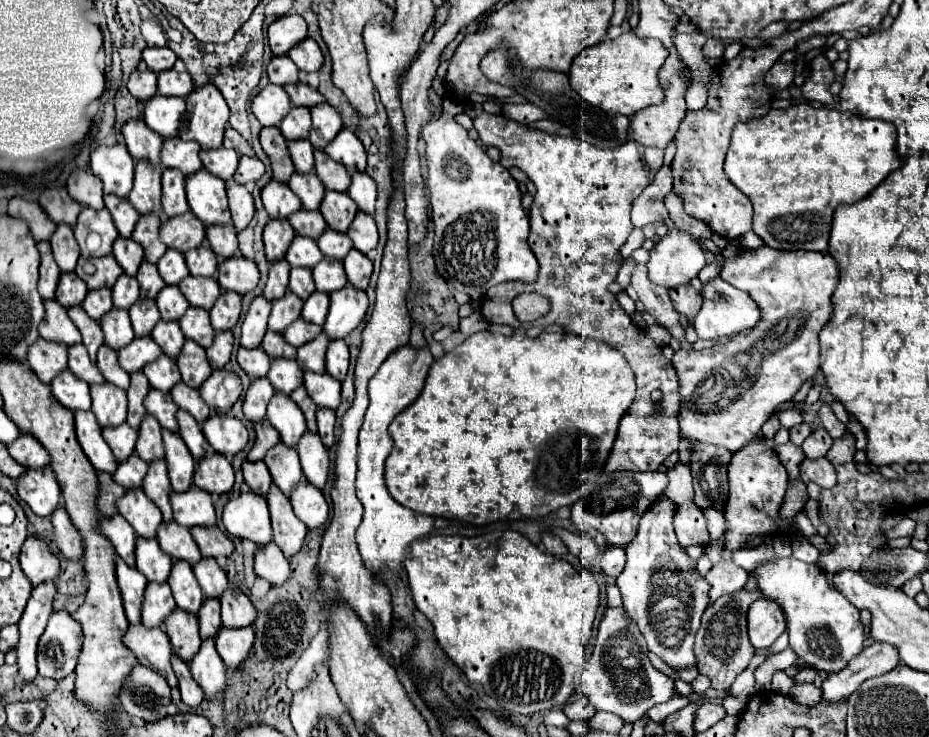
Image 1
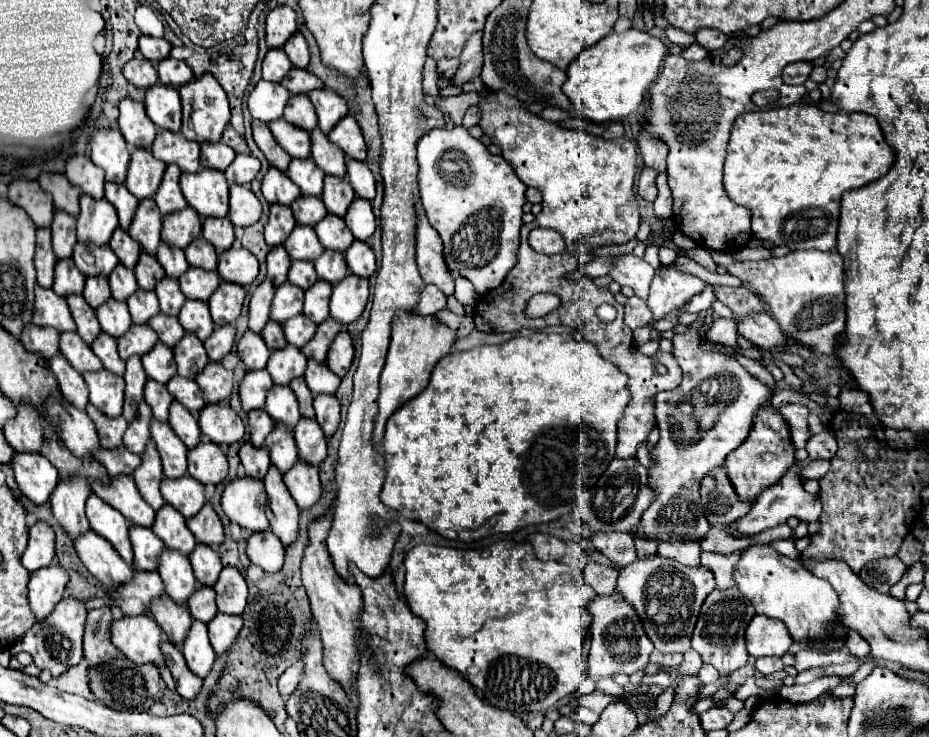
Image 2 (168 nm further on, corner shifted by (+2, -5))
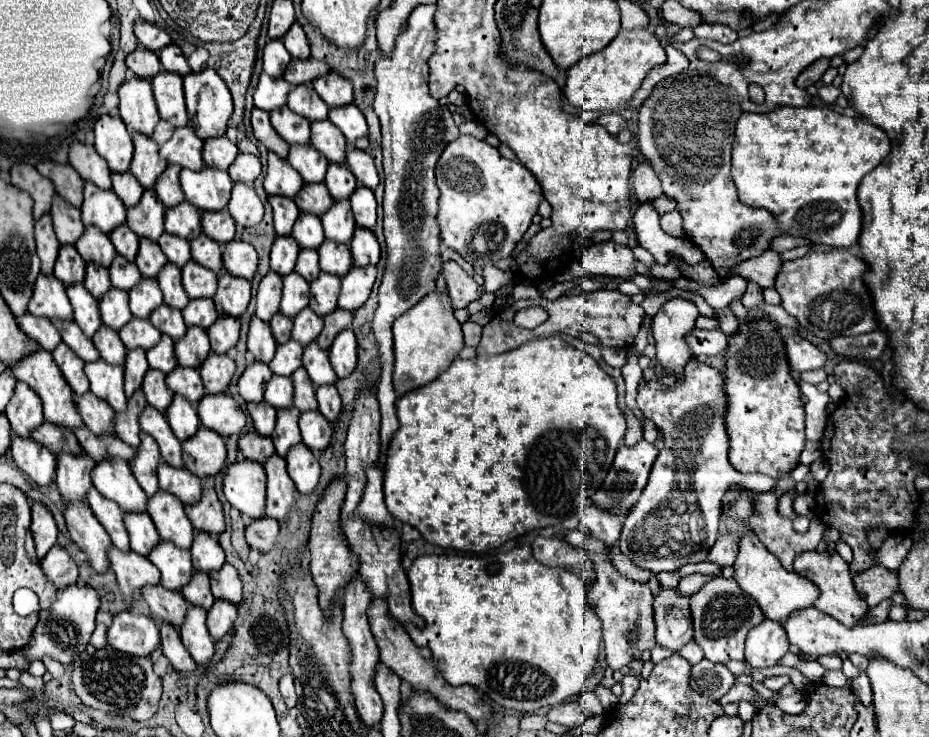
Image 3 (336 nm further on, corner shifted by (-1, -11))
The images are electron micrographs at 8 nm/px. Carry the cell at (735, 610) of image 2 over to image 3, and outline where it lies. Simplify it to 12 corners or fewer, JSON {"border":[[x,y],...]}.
{"border":[[736,579],[690,597],[694,639],[714,663],[744,659],[764,621]]}

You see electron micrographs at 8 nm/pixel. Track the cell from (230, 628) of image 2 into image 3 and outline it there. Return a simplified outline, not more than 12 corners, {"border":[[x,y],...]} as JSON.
{"border":[[214,599],[208,609],[208,631],[222,639],[236,621],[236,605]]}

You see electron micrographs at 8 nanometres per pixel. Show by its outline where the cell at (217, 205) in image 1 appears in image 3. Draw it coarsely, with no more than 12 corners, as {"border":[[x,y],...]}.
{"border":[[180,171],[186,199],[202,211],[228,205],[228,171]]}

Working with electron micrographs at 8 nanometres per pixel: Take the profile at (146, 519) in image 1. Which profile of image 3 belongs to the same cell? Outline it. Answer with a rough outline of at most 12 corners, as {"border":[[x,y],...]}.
{"border":[[104,459],[92,483],[122,511],[146,511],[142,491],[124,459]]}

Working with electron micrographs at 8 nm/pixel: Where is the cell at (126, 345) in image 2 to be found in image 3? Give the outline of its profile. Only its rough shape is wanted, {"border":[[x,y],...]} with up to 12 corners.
{"border":[[130,319],[118,333],[128,351],[148,351],[162,333],[148,319]]}

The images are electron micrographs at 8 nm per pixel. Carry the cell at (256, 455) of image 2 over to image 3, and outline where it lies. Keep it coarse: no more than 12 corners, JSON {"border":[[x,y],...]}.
{"border":[[256,431],[238,441],[244,457],[264,463],[274,453],[270,437]]}

